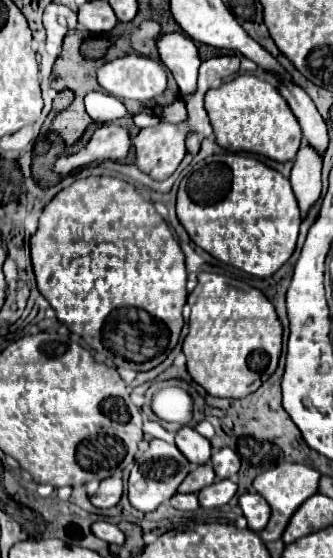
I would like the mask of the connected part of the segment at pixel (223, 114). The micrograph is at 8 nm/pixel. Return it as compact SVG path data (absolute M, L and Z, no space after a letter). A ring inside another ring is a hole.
M240 75L228 83L222 83L220 87L212 87L206 93L206 111L208 111L210 123L214 127L216 143L228 151L250 151L250 153L270 157L274 161L290 161L296 157L296 153L300 149L302 131L300 131L300 125L296 123L296 117L292 115L292 111L286 103L286 99L280 95L280 91L274 85L260 81L258 77Z

